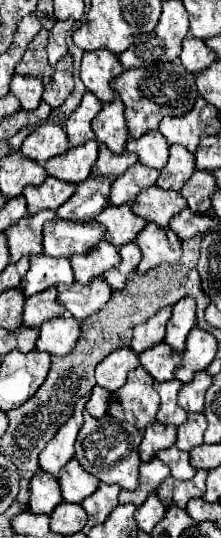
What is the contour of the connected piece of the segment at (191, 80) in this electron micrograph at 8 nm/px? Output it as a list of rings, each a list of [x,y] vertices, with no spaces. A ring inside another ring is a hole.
[[[165,62],[159,66],[125,70],[119,78],[115,78],[113,88],[125,104],[125,118],[131,138],[141,138],[145,132],[155,130],[161,118],[165,116],[187,114],[197,98],[195,76],[189,74],[179,62]]]

